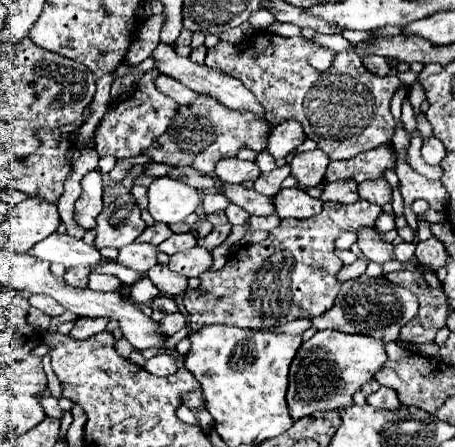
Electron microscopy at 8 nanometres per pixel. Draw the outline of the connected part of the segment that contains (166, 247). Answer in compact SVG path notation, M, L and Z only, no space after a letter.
M192 232L188 234L172 234L168 240L164 240L158 250L166 252L166 254L176 254L176 252L184 252L196 246L196 236Z

